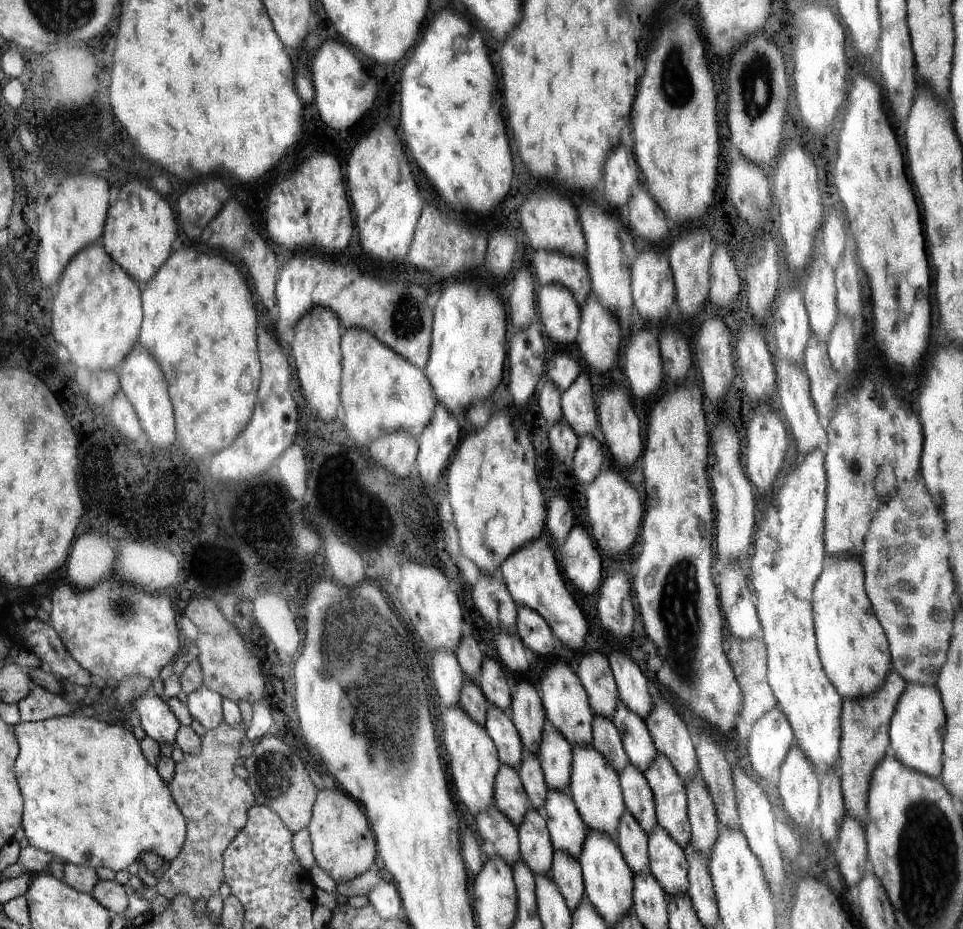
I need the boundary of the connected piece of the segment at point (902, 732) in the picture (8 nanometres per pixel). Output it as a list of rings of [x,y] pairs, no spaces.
[[[908,683],[889,724],[889,748],[905,766],[933,779],[941,778],[946,715],[936,687]]]

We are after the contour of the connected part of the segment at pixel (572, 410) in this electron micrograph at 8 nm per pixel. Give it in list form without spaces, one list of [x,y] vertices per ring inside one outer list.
[[[579,374],[574,384],[561,394],[563,417],[578,438],[592,435],[598,426],[594,388],[586,374]]]

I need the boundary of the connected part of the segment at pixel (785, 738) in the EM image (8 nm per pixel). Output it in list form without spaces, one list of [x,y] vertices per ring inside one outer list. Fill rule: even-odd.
[[[776,704],[753,724],[745,745],[749,763],[762,779],[776,783],[780,766],[794,742],[792,727]]]

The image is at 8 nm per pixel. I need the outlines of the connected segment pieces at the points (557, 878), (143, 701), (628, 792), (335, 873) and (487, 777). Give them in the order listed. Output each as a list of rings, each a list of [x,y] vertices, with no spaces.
[[[556,851],[553,854],[550,878],[564,897],[570,912],[574,911],[585,897],[579,860],[568,853]]]
[[[151,691],[133,701],[132,709],[140,715],[144,732],[158,745],[170,744],[173,748],[176,747],[176,735],[181,724],[168,708],[165,698],[160,698]]]
[[[630,762],[618,774],[626,810],[632,814],[648,836],[657,825],[652,789],[646,777]]]
[[[324,788],[318,791],[307,829],[317,866],[338,885],[364,874],[376,860],[375,836],[367,816],[357,803],[340,789]]]
[[[460,706],[453,709],[443,708],[442,722],[444,744],[450,754],[450,768],[457,794],[468,812],[476,819],[481,811],[487,811],[494,804],[495,780],[502,765],[496,745],[486,729],[474,722]]]

